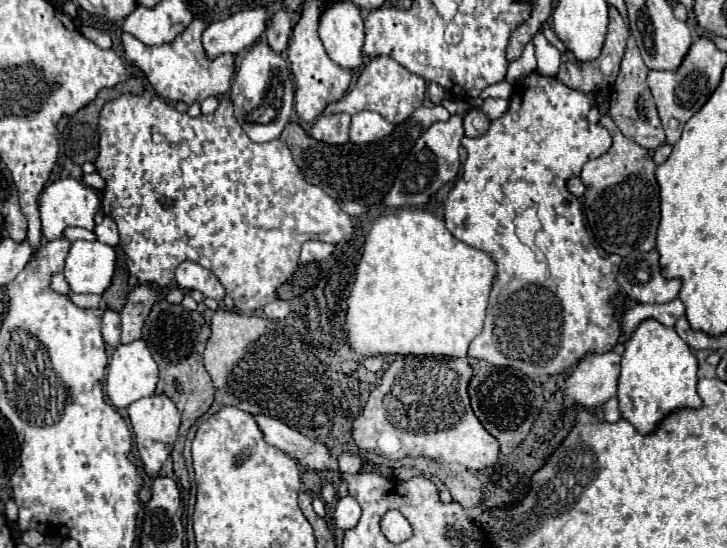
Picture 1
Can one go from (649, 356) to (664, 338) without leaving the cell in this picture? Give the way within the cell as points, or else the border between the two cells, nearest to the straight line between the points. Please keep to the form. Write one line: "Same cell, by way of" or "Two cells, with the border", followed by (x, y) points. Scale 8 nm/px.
Same cell, by way of (649, 354), (660, 344)

